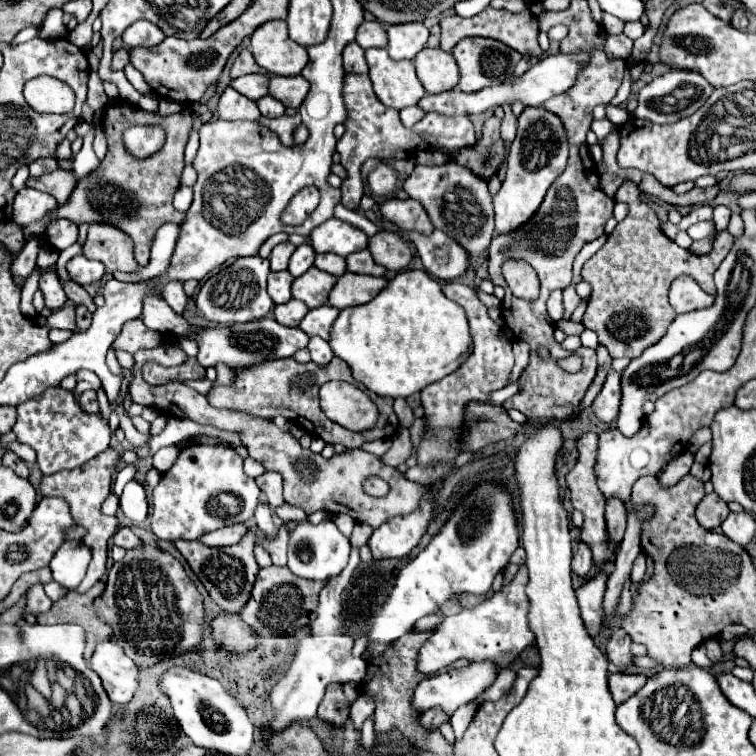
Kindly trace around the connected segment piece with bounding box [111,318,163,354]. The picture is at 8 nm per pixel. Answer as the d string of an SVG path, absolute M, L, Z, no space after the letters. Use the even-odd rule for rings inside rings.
M137 318L124 323L123 329L111 349L125 350L135 354L139 349L153 349L155 345L161 343L161 339L163 339L163 335L159 331L149 331L141 318Z

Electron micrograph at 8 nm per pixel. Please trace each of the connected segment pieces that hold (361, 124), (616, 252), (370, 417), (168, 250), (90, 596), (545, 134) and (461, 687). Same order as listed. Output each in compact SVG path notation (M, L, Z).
M347 73L343 79L343 101L347 109L347 121L345 133L337 141L337 149L341 153L341 165L347 169L347 177L341 185L341 203L347 209L355 209L355 205L359 207L359 201L363 197L363 179L359 169L365 163L365 159L409 159L425 149L463 149L477 143L475 127L467 117L445 117L437 113L427 113L415 127L403 127L399 113L395 109L387 109L373 93L369 75Z
M623 181L615 201L627 203L629 213L609 235L607 243L583 265L583 281L591 285L583 325L599 335L599 343L609 349L611 357L635 359L643 349L657 343L675 319L675 311L667 301L667 289L675 275L691 275L703 291L717 293L713 273L731 249L733 235L729 231L717 233L713 249L705 255L695 255L665 237L657 213L641 201L641 189L633 181Z
M345 381L325 383L320 387L319 400L326 417L346 429L367 431L379 419L375 403L361 389Z
M167 223L163 227L159 227L155 239L153 239L153 247L151 247L151 257L149 257L149 263L147 265L139 265L137 271L133 273L121 273L121 271L115 271L113 277L119 279L119 281L145 281L145 279L151 279L159 273L163 273L169 265L169 259L171 259L171 253L173 253L173 247L175 247L175 241L177 241L177 225L173 223Z
M97 581L87 593L69 591L63 599L53 603L49 613L37 615L37 621L43 625L79 623L87 633L85 657L89 659L95 649L95 637L97 637L97 643L111 639L111 627L107 623L103 623L99 617L95 619L95 611L93 611L93 601L103 593L103 589L105 589L105 583Z
M525 107L523 113L519 115L517 137L509 149L505 181L497 195L493 197L497 233L509 233L517 229L537 211L551 183L565 171L567 159L569 159L567 129L563 127L559 115L547 111L545 107Z
M471 663L463 669L449 669L447 673L431 675L417 685L411 707L415 713L423 713L429 709L443 709L451 717L461 705L467 705L475 695L485 691L495 681L495 677L497 677L497 673L491 663Z

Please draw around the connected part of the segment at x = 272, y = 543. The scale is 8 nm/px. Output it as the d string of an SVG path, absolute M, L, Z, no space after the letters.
M283 525L279 527L279 533L275 539L267 539L263 535L259 536L256 543L263 545L263 549L267 549L273 565L285 565L287 561L287 543L289 543L289 529Z

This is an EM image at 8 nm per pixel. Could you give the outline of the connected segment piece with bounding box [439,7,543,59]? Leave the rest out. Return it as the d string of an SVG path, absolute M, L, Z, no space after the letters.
M487 7L485 11L481 11L479 15L475 15L471 19L461 19L457 15L451 15L451 17L445 17L439 25L441 25L441 49L443 51L451 51L455 47L455 43L465 37L491 37L491 39L497 39L497 41L513 47L515 51L519 51L523 55L535 55L539 59L543 55L541 47L537 45L539 25L537 25L535 15L531 15L531 13L511 13L507 9Z

